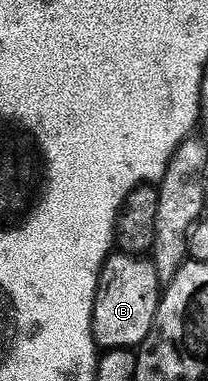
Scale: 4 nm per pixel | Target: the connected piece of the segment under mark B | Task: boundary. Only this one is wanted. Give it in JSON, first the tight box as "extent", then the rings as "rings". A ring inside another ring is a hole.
{"extent":[91,252,162,351],"rings":[[[120,252],[110,253],[97,274],[91,312],[94,343],[102,351],[140,347],[147,332],[151,332],[162,293],[162,279],[158,278],[157,269],[148,257]]]}

